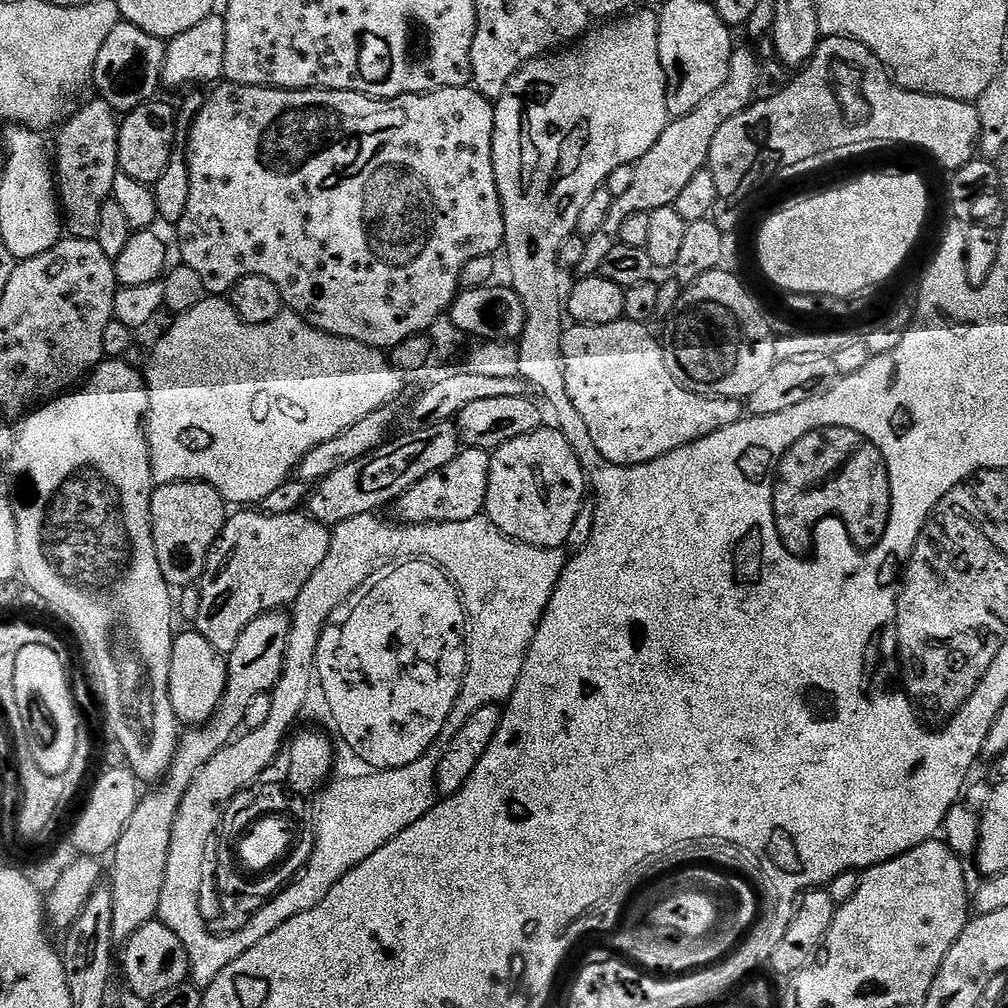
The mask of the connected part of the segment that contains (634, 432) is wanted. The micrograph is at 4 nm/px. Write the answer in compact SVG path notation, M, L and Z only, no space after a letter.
M625 319L615 320L609 324L573 323L571 326L565 327L564 337L562 338L562 354L566 366L566 390L570 394L575 408L578 409L578 414L582 414L583 420L586 421L586 427L590 430L590 438L596 449L602 454L602 458L606 458L611 464L617 464L620 469L633 468L635 464L645 464L654 458L662 458L662 454L670 454L670 450L678 450L690 442L706 438L710 434L738 422L746 412L745 405L740 400L725 400L723 396L699 396L689 388L683 388L674 378L674 374L670 374L670 366L666 366L661 341L657 337L655 340L647 332L648 330L645 325L635 324L632 320Z

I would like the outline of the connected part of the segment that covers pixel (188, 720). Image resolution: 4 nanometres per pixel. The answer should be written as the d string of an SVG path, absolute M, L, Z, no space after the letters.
M189 630L175 637L170 658L170 706L174 706L177 721L184 726L199 726L209 720L220 705L228 681L227 659L206 642L199 632Z

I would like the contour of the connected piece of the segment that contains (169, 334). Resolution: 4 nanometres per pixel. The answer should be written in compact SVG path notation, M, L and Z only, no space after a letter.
M206 298L194 306L194 310L186 310L175 317L176 320L164 332L164 337L152 348L152 357L148 360L148 372L146 371L146 387L148 390L149 417L148 449L152 451L152 478L157 485L176 484L180 480L199 480L201 484L209 484L218 490L218 494L229 505L248 506L252 500L252 483L264 476L264 464L268 464L269 485L275 486L284 483L286 473L283 472L284 464L288 468L295 469L300 459L314 446L322 446L322 442L330 442L330 438L338 438L354 422L362 422L368 414L374 414L374 410L387 408L400 396L404 388L405 373L391 363L389 357L381 349L371 348L365 344L359 344L353 340L343 340L341 336L331 336L325 332L319 332L314 326L310 326L301 316L291 310L286 310L274 322L266 322L262 326L254 326L242 322L234 310L234 306L224 298Z

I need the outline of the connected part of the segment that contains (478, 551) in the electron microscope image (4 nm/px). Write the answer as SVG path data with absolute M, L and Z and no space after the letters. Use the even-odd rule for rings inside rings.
M349 522L347 524L335 525L335 528L334 528L334 551L331 552L330 554L326 554L326 562L322 562L322 566L318 566L318 570L314 570L314 574L310 574L310 582L306 582L306 586L302 586L302 590L298 594L298 598L296 599L296 603L291 605L290 615L292 617L292 629L290 630L290 638L288 639L288 649L286 650L286 658L284 659L284 673L280 675L280 680L276 684L276 687L273 688L271 693L270 693L270 695L272 697L272 701L270 702L270 718L266 718L266 722L262 722L262 726L258 726L257 728L245 731L243 733L243 735L241 735L239 737L239 739L237 739L235 742L233 742L231 744L227 744L226 747L224 747L224 748L220 748L218 750L218 754L214 754L214 758L210 758L210 762L206 762L206 766L202 766L202 770L198 770L198 774L195 776L195 778L192 779L191 782L188 783L187 788L183 789L182 795L179 799L180 805L178 806L178 810L176 811L176 821L174 822L174 830L172 831L172 841L170 842L170 854L168 855L168 869L166 870L166 882L162 886L162 898L160 899L160 911L158 913L158 916L159 916L159 919L163 920L163 922L166 926L170 926L170 930L174 930L174 934L178 934L178 938L182 938L182 942L186 946L186 950L188 951L188 957L190 958L190 962L192 963L192 971L190 973L190 980L191 980L191 983L193 983L197 986L207 986L207 985L212 984L214 982L214 978L218 974L222 974L222 970L226 970L226 966L230 966L230 962L234 962L234 958L238 958L242 954L246 954L246 950L250 950L250 946L254 946L258 942L262 942L262 938L266 938L266 934L274 934L274 930L278 930L278 926L282 926L290 918L294 918L298 914L306 914L306 910L314 910L314 906L318 906L318 902L322 902L322 898L326 898L326 894L330 894L330 890L333 888L334 885L337 884L337 882L339 882L339 880L341 880L341 878L343 878L343 876L345 876L346 874L350 874L350 870L354 870L362 862L366 862L366 858L370 858L370 854L374 854L382 846L386 846L386 842L390 842L398 834L402 834L402 830L406 830L407 828L409 828L409 826L411 826L411 824L413 824L414 822L418 822L418 818L422 818L423 816L425 816L425 814L428 811L430 811L430 809L433 806L435 806L435 804L438 803L438 793L436 791L436 771L438 770L438 762L442 758L442 754L446 754L446 746L450 746L450 742L454 738L454 734L458 734L458 730L462 730L462 726L466 726L466 722L470 719L471 716L473 716L474 713L476 713L478 710L482 710L482 706L490 706L491 704L496 704L497 702L506 702L507 700L509 700L509 698L512 697L512 692L518 686L518 678L522 674L522 666L524 665L524 659L526 658L526 654L528 653L528 651L530 650L530 646L532 645L532 639L534 639L534 637L536 637L536 631L538 630L538 626L542 622L542 618L544 617L544 611L546 610L546 606L550 602L550 598L552 597L552 595L554 594L554 590L558 586L558 578L562 574L562 570L564 569L564 566L565 566L565 563L566 563L566 552L565 552L564 548L535 548L534 546L530 546L529 544L519 544L519 542L517 540L512 540L508 536L501 536L501 535L497 535L495 537L495 539L496 539L496 560L484 560L488 556L488 532L489 532L489 529L487 527L485 527L486 529L484 529L484 528L472 528L472 527L476 527L476 526L437 526L435 524L422 525L422 524L418 524L418 523L415 523L415 522L408 522L408 523L405 523L403 526L400 526L400 527L404 527L404 528L387 528L387 526L384 525L384 524L364 524L364 523L368 523L368 522ZM383 556L385 556L385 558L388 559L388 560L392 560L391 562L403 562L405 560L414 560L414 559L417 559L417 558L423 558L423 559L425 559L425 560L427 560L427 561L429 561L429 562L431 562L431 563L433 563L437 566L442 566L443 570L444 570L444 573L447 574L448 577L452 580L452 583L456 585L456 590L457 590L457 592L460 593L460 595L461 595L461 597L464 601L464 611L465 611L465 613L468 617L468 622L469 622L469 625L470 625L470 631L469 631L469 633L466 637L466 643L467 643L467 646L468 646L468 669L466 669L466 671L464 671L464 686L463 686L463 688L461 688L460 693L458 694L458 698L456 699L456 701L454 702L454 706L450 710L450 718L446 718L446 726L442 726L442 730L440 731L440 736L426 750L426 754L422 754L422 758L418 758L418 762L412 762L412 768L404 768L404 772L388 772L388 776L372 776L372 780L360 780L360 784L340 784L339 782L334 782L332 784L332 792L323 792L323 791L321 791L319 793L319 795L317 795L318 798L317 799L315 798L315 800L314 800L314 811L316 813L317 818L320 819L320 840L316 844L312 845L312 856L310 857L310 859L308 859L307 865L303 869L303 871L301 871L299 873L299 875L297 875L295 877L295 879L293 879L291 882L285 884L284 887L281 888L279 892L275 893L276 896L274 898L274 902L271 903L271 905L269 907L267 907L266 911L264 911L261 916L258 916L256 918L256 920L253 920L252 924L249 924L247 930L242 930L242 934L240 934L239 932L232 932L232 937L230 937L230 936L228 936L228 932L208 932L208 928L204 928L204 916L200 916L200 912L204 912L204 908L208 908L208 904L212 904L212 884L204 884L202 882L202 880L212 880L212 871L210 871L210 869L208 869L206 867L206 865L209 863L209 860L210 860L210 855L208 856L208 852L210 852L210 846L208 845L208 836L212 832L212 827L214 825L216 825L215 808L220 808L220 804L224 804L224 800L228 800L228 796L232 796L232 792L236 792L236 788L240 788L240 784L248 784L248 780L252 780L252 776L258 776L258 774L262 774L267 768L270 768L273 765L275 765L275 763L277 761L277 757L281 755L282 749L285 747L284 743L282 741L280 741L280 736L285 736L286 735L286 733L284 733L284 728L292 728L292 716L296 716L296 708L300 708L300 704L304 700L304 692L308 692L308 680L309 680L310 677L312 677L314 675L314 669L315 669L315 666L316 666L316 651L318 650L318 642L320 641L320 636L323 634L324 629L328 627L328 625L329 625L330 621L333 619L333 617L335 617L335 616L332 616L332 615L334 615L335 612L338 611L339 608L342 607L343 604L346 603L347 600L350 599L352 595L354 595L353 597L355 597L357 595L357 593L359 593L361 591L361 589L363 589L365 587L365 585L367 585L369 583L369 581L367 582L367 580L370 579L371 576L374 575L375 572L378 571L379 568L383 566L383 564L384 564Z

